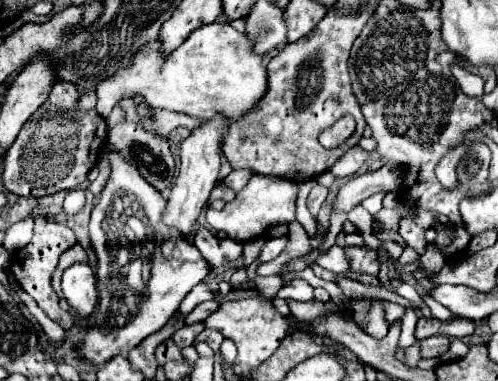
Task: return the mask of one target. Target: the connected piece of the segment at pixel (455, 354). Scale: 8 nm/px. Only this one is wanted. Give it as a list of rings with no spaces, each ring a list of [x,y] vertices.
[[[452,339],[452,345],[448,349],[448,353],[444,353],[444,361],[454,361],[454,359],[462,359],[468,353],[468,345],[462,343],[462,339]]]

